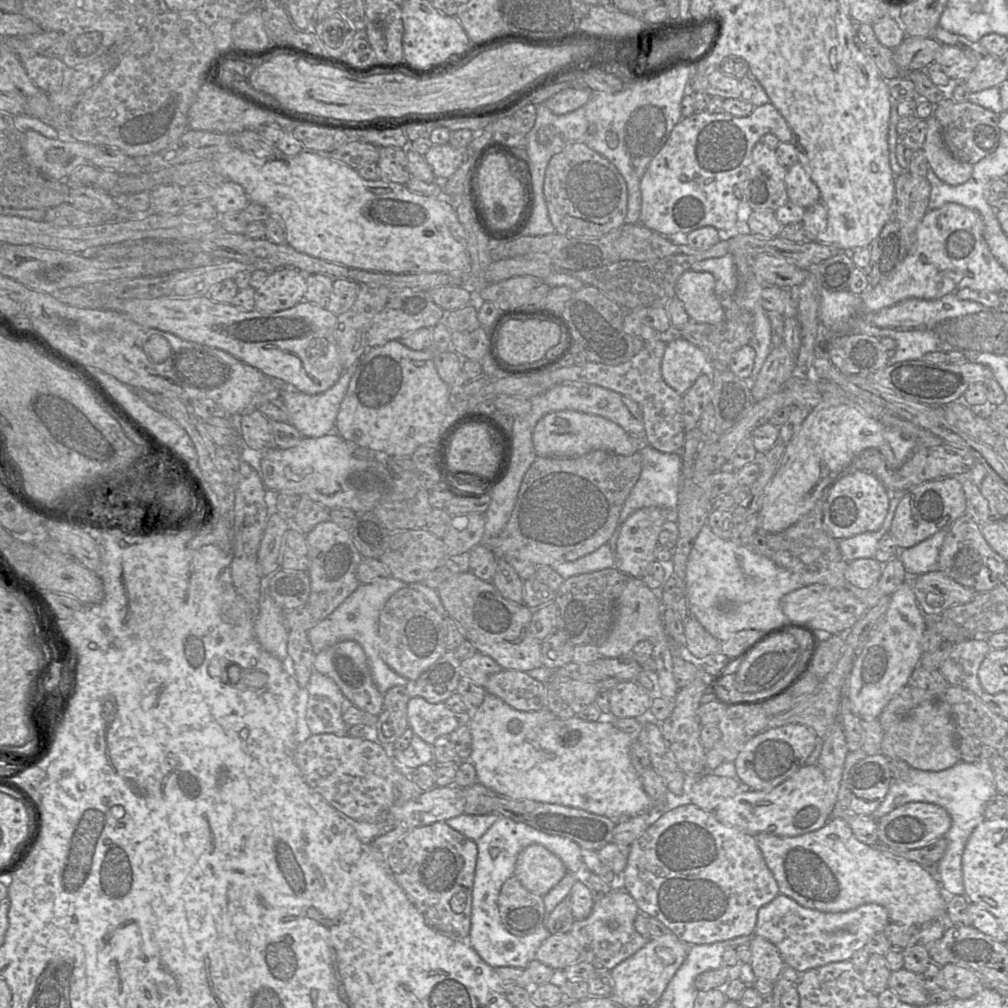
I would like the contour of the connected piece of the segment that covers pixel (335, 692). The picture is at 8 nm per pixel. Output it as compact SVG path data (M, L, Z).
M313 671L306 689L308 701L305 719L310 732L313 735L348 734L348 726L342 715L352 703L343 695L337 684L331 678Z

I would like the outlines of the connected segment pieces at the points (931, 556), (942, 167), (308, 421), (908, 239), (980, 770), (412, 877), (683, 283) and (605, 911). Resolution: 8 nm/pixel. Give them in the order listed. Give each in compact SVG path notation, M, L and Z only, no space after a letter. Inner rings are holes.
M949 528L910 547L901 549L899 558L910 577L938 570L938 558Z
M932 114L927 122L926 139L922 151L930 169L944 183L960 185L968 181L973 172L973 165L955 159L944 144L941 126Z
M355 366L346 369L327 391L309 395L294 388L281 391L287 409L287 422L306 438L318 438L335 431L340 405L346 395Z
M909 171L895 177L891 218L868 246L871 256L870 272L867 274L870 286L889 280L901 267L915 243L917 227L929 211L930 191L930 184L925 178Z
M990 760L974 763L960 761L941 771L923 771L910 767L900 778L891 780L886 797L871 816L879 820L897 807L910 802L932 803L944 808L951 816L952 824L945 836L947 839L945 854L936 865L936 876L948 896L961 896L965 895L962 856L966 843L974 829L984 820L986 804L997 793Z
M440 821L410 829L387 850L387 861L394 880L427 924L455 941L468 943L477 854L475 841Z
M688 270L676 282L675 297L684 305L691 320L718 324L725 320L725 309L715 295L715 277L709 272Z
M612 890L597 900L591 914L586 919L576 920L570 931L578 941L582 960L592 964L595 969L612 970L644 947L650 940L640 934L634 926L640 913L635 900L626 890Z

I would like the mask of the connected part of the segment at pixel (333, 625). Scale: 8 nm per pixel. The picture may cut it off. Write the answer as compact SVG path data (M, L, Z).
M392 576L370 584L359 584L357 588L325 619L315 624L307 631L313 650L319 652L329 646L345 640L358 642L366 653L370 665L371 676L378 690L384 694L394 686L404 686L409 681L394 672L380 657L378 651L378 621L380 613L387 600L398 590L409 588L419 591L434 609L448 616L437 590L429 588L423 583L406 583Z

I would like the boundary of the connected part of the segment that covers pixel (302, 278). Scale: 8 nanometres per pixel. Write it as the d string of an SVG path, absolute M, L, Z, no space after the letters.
M293 267L275 268L255 293L255 309L277 312L292 308L307 290L306 274Z

